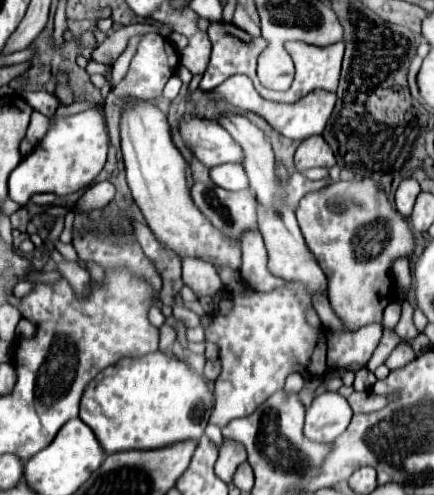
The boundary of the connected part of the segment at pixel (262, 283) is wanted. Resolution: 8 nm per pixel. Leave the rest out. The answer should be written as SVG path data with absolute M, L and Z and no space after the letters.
M258 230L242 232L240 244L242 244L242 268L240 268L240 274L250 284L250 288L270 290L270 288L278 288L278 286L284 284L284 280L270 274L270 270L266 266L268 256L266 256L264 240L262 240Z

